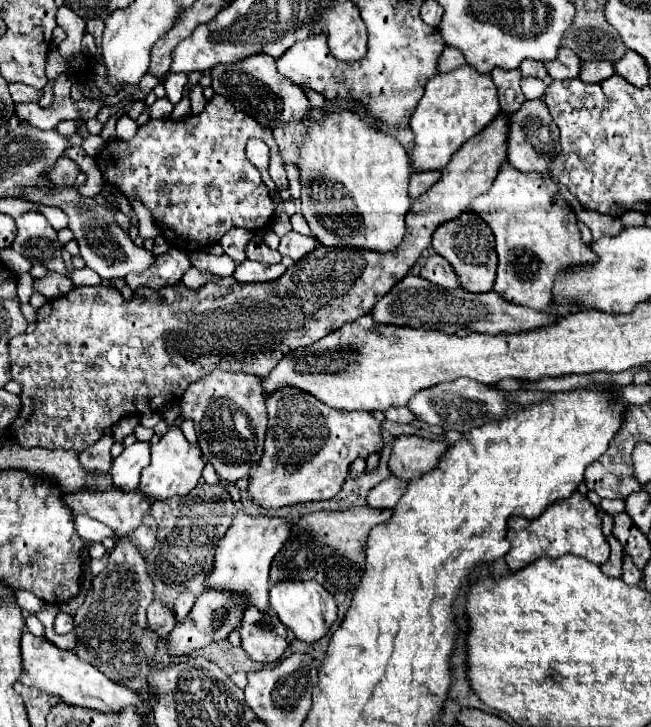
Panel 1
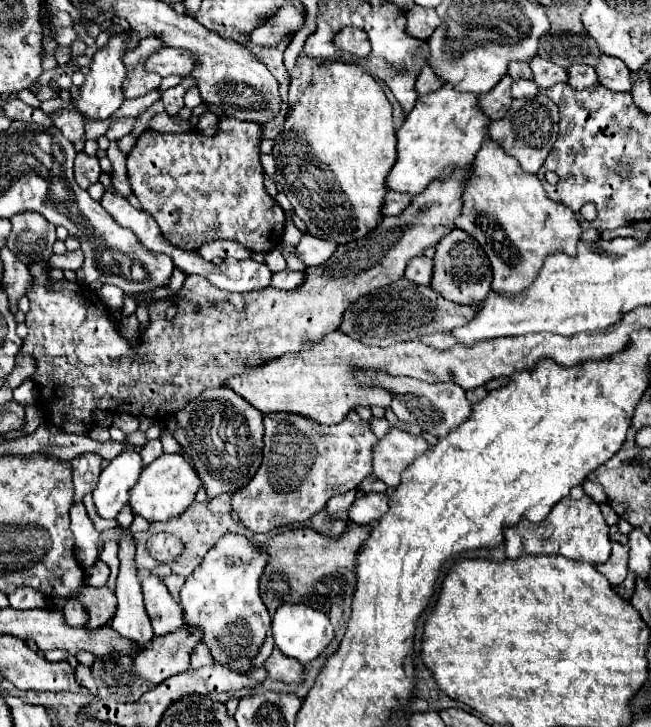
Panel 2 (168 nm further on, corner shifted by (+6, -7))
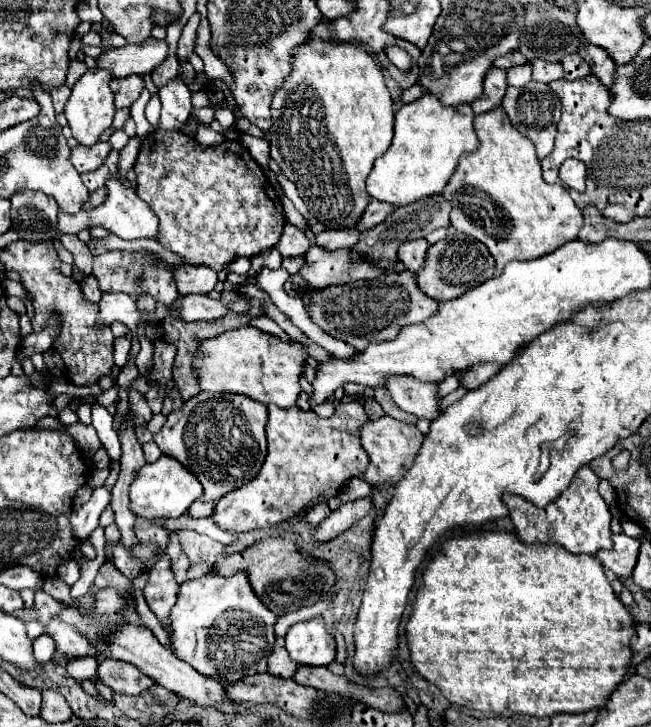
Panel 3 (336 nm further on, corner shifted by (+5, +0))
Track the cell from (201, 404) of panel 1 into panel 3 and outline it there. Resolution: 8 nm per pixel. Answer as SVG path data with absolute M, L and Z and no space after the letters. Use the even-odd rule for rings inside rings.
M199 392L187 400L181 410L171 412L161 432L153 438L165 456L173 456L199 478L205 490L203 500L217 502L227 492L241 488L259 474L267 456L265 424L267 406L261 402L239 394L215 398L207 392ZM173 450L175 454L171 454Z

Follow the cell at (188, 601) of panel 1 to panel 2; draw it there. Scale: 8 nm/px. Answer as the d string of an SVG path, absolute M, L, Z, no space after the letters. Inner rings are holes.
M170 575L170 577L166 577L166 579L164 579L164 585L168 587L170 595L178 601L180 589L182 589L182 585L184 585L184 577L180 577L180 575Z

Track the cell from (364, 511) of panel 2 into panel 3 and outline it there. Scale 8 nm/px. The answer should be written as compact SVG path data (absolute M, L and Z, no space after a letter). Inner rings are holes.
M361 498L355 502L347 502L341 504L335 512L331 512L313 532L313 538L317 542L329 542L335 536L341 536L343 530L351 528L357 520L361 520L367 512L371 510L371 500L369 498Z

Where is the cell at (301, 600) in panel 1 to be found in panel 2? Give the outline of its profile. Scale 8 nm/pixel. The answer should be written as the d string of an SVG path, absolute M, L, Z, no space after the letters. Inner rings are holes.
M284 603L282 607L278 607L278 611L272 617L272 633L276 647L284 655L298 659L300 663L316 659L324 651L324 647L334 639L334 627L328 615L320 609L306 607L306 603Z

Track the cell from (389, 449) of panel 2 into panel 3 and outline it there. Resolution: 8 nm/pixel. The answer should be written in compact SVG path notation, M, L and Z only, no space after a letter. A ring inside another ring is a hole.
M381 416L379 420L367 420L359 430L361 430L361 446L367 450L369 456L369 466L361 474L361 480L365 480L371 486L397 484L405 476L407 468L411 468L415 452L419 452L419 446L423 444L425 438L425 434L421 434L415 424L399 422L391 416Z

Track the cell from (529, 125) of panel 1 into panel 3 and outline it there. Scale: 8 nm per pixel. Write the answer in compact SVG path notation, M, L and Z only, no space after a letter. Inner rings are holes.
M529 82L525 88L507 88L507 94L503 98L503 108L505 108L507 116L511 118L511 124L535 144L537 156L545 158L553 150L557 124L559 124L559 116L561 116L561 110L559 110L561 104L559 104L557 94L547 84Z

